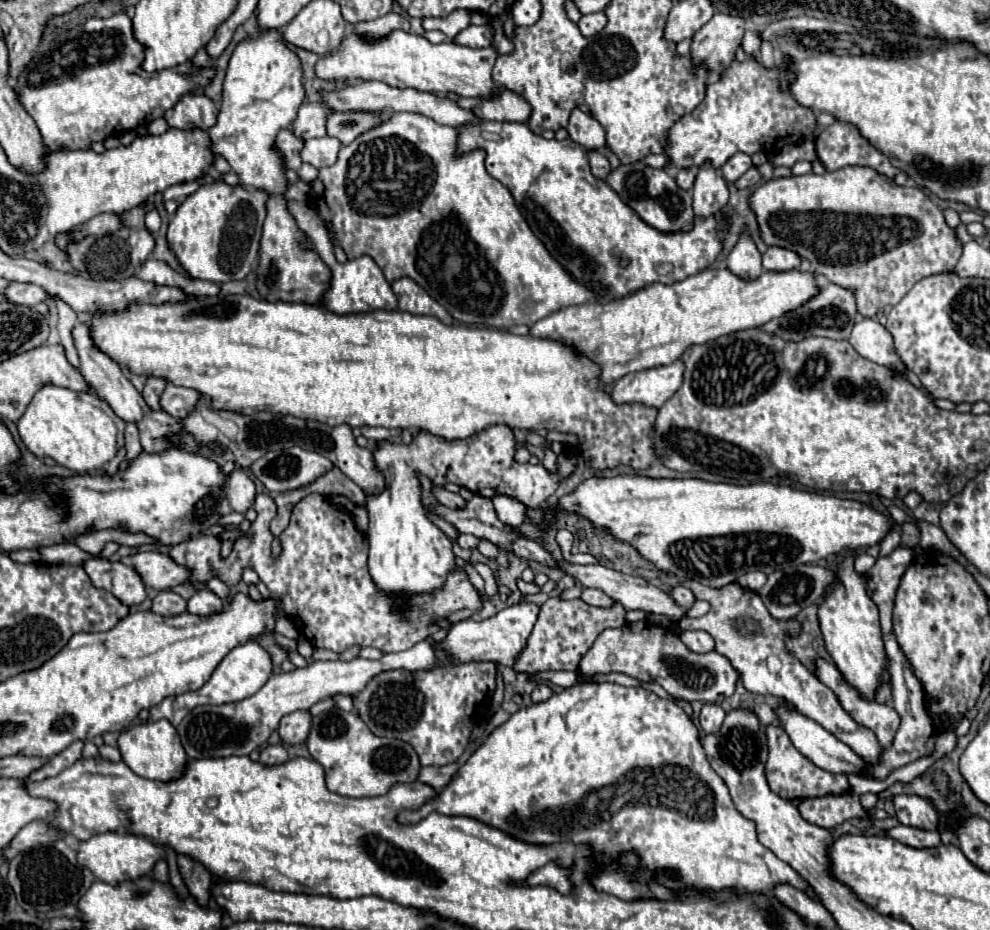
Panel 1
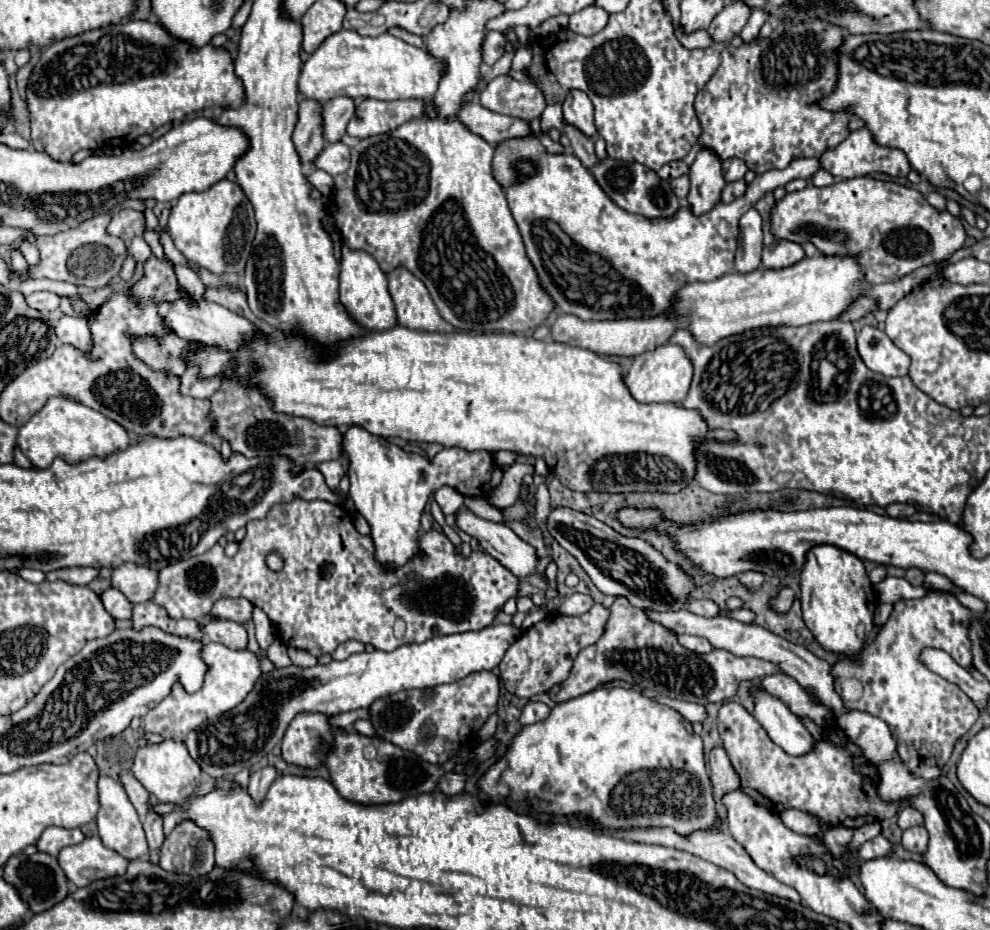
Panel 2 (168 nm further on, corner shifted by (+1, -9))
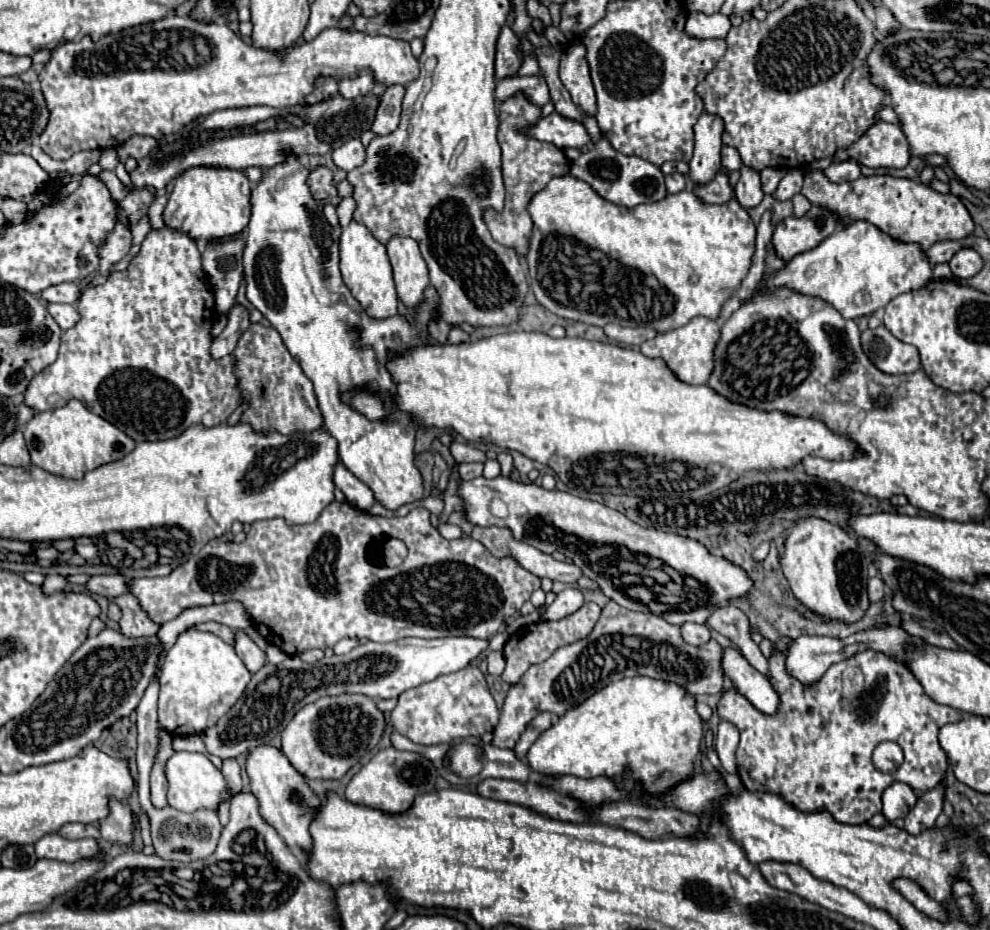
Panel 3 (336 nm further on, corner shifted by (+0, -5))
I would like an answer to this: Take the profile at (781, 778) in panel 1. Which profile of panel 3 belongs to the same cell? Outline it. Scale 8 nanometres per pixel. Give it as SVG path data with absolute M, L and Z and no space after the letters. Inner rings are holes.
M790 638L778 640L778 642L776 642L776 644L778 644L778 654L772 656L772 658L768 660L768 662L770 662L770 682L772 682L774 690L780 694L780 700L782 700L778 712L776 712L774 716L766 716L766 714L754 710L752 704L750 704L742 694L738 694L734 688L728 690L728 692L724 692L722 698L720 698L720 702L718 702L718 716L720 716L722 720L726 720L726 722L732 722L732 724L738 728L738 732L740 732L740 744L738 744L738 750L736 750L736 762L738 762L738 776L740 776L742 784L744 784L748 790L752 790L752 792L758 792L758 790L760 790L760 792L774 792L774 794L782 796L782 800L784 800L786 804L798 808L800 812L822 812L822 810L826 810L826 812L832 814L832 818L834 818L836 822L842 822L842 824L864 824L864 822L868 822L872 816L876 816L876 814L882 812L882 794L884 794L884 790L886 790L888 786L892 786L894 782L904 782L904 784L908 784L908 786L910 786L912 790L916 790L916 792L928 792L928 790L932 790L932 788L942 780L942 776L944 776L944 772L946 772L946 768L948 768L948 758L946 758L946 752L942 750L942 746L940 746L940 742L938 742L938 732L940 732L942 726L946 726L946 724L950 724L950 722L962 720L964 714L962 714L960 710L954 710L954 708L948 708L948 706L942 706L942 704L934 702L934 700L924 692L922 684L918 682L918 678L910 672L910 668L908 668L906 664L900 664L900 670L896 672L896 660L894 660L894 658L888 658L888 656L880 656L880 652L874 652L874 650L858 652L856 656L852 656L852 658L848 658L848 660L842 660L842 662L838 662L838 664L832 664L832 666L826 670L826 676L822 676L822 680L818 680L818 684L814 684L814 686L810 686L810 688L804 688L798 680L794 680L792 676L788 676L786 670L784 670L782 648L786 648L788 642L790 642ZM858 672L862 674L860 678L864 680L862 686L858 686ZM884 740L892 740L892 742L896 742L896 744L904 750L904 758L906 758L906 760L904 760L904 764L898 768L898 772L894 772L894 774L884 774L884 772L880 772L880 770L872 764L872 752L874 752L874 748L876 748L880 742L884 742ZM750 774L752 774L752 776L750 776Z

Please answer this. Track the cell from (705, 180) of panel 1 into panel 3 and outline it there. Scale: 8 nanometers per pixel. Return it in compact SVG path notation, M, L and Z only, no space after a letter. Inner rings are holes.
M702 114L698 124L694 126L694 156L688 162L690 180L694 186L702 186L712 182L712 178L720 172L720 148L722 148L722 120L710 114Z

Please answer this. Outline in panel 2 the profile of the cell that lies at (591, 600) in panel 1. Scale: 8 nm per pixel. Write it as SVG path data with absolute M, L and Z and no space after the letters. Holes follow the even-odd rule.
M575 592L575 594L567 596L567 598L559 604L557 612L563 614L563 616L579 616L579 614L585 614L591 606L593 606L593 598L591 598L591 596Z

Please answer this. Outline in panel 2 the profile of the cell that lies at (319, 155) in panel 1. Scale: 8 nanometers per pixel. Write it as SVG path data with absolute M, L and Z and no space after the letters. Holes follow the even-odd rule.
M337 142L337 144L327 144L323 148L323 152L315 158L315 166L331 176L337 176L349 168L349 160L351 160L351 148L345 146L343 142Z

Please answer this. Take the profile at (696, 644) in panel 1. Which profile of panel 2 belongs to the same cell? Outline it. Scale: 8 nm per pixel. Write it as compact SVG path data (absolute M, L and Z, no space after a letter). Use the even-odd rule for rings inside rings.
M681 634L679 636L679 644L693 650L693 652L699 652L699 654L705 654L705 652L711 652L713 646L709 644L709 640L701 638L701 636L689 636L689 634Z

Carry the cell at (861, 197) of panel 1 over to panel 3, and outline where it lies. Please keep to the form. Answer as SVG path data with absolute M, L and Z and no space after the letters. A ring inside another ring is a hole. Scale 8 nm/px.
M812 170L804 176L802 196L806 196L812 204L818 204L832 212L842 228L856 220L864 220L874 224L878 230L894 240L918 244L922 252L942 240L962 240L974 230L974 222L958 196L938 194L930 186L908 178L860 176L854 182L830 184L824 172Z

